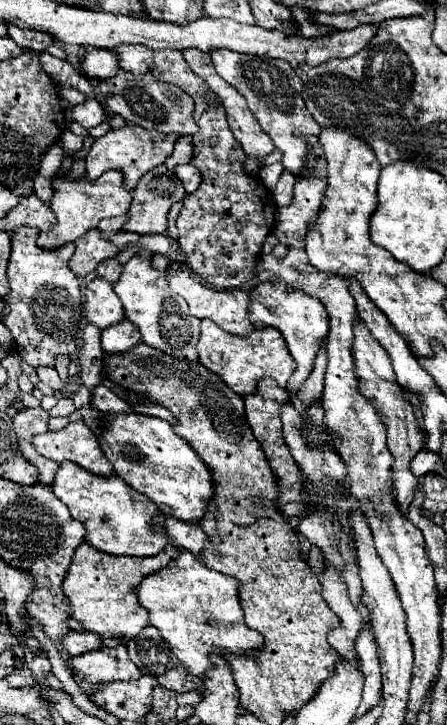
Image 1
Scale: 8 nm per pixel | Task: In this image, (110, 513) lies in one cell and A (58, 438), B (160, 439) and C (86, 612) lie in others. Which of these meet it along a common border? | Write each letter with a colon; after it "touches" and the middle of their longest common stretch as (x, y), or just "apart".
A: touches (86, 469)
B: touches (141, 493)
C: touches (121, 555)

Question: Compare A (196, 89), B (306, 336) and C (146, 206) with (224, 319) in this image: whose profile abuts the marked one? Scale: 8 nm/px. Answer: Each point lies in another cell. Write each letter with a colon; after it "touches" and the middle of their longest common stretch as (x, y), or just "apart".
A: touches (207, 284)
B: touches (249, 311)
C: apart

